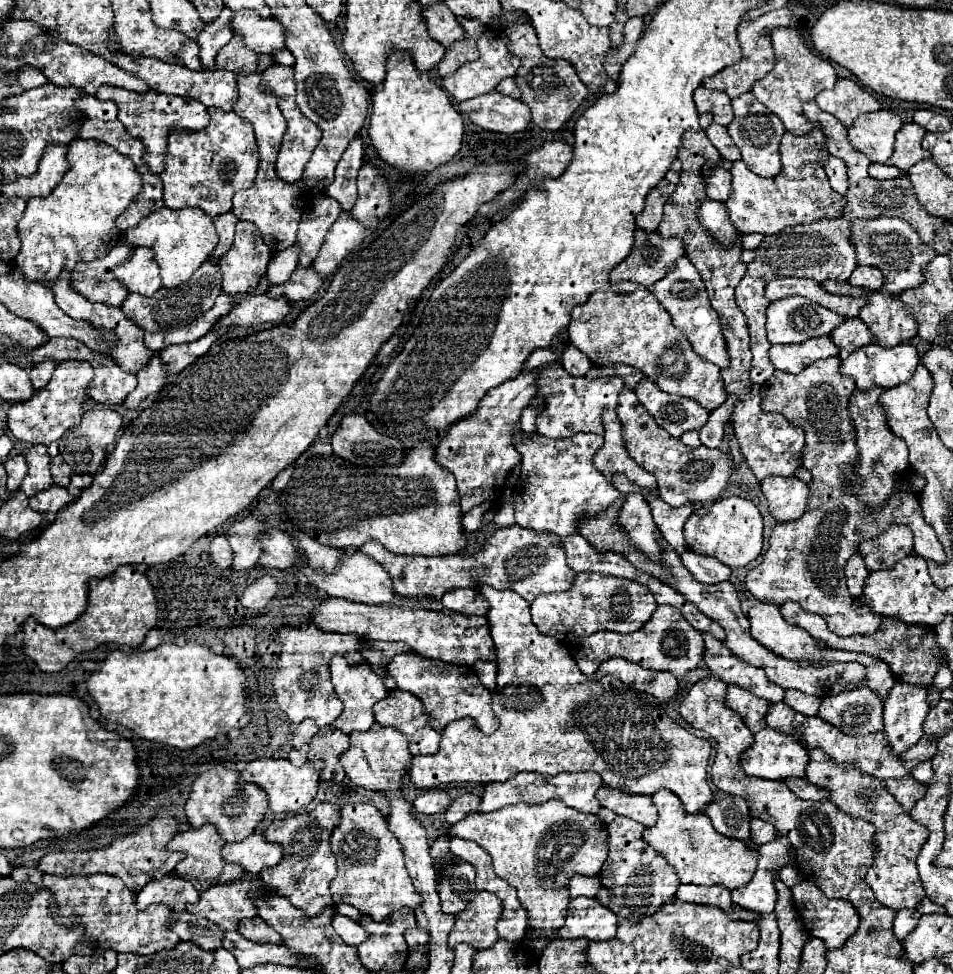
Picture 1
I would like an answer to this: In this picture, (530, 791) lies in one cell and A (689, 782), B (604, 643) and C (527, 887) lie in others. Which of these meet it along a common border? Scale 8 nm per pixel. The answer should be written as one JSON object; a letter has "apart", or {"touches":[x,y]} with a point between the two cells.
{"A":{"touches":[549,775]},"B":"apart","C":{"touches":[540,804]}}

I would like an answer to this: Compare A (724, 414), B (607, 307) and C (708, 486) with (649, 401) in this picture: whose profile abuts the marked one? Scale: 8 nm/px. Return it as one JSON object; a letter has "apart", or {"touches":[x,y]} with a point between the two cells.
{"A":{"touches":[706,421]},"B":{"touches":[677,395]},"C":{"touches":[653,416]}}

